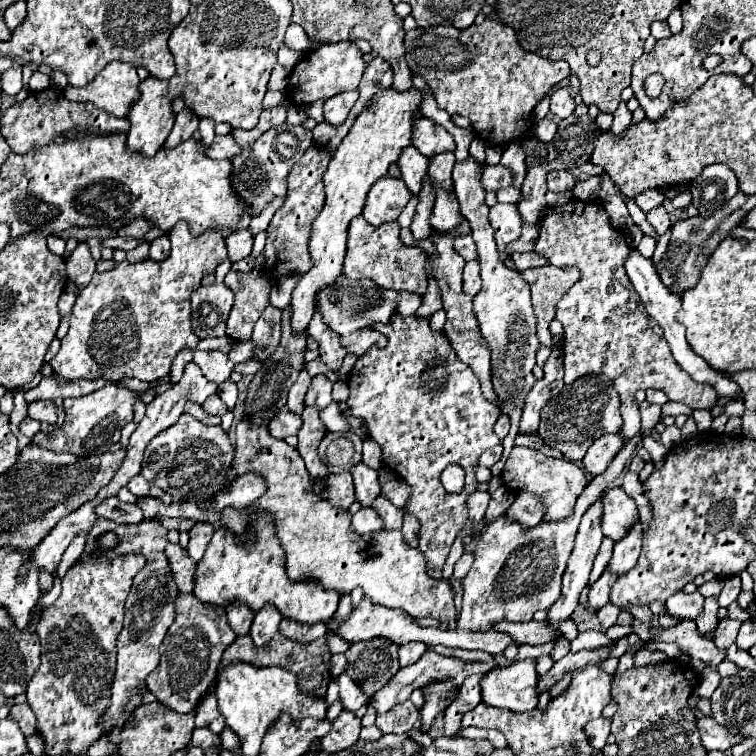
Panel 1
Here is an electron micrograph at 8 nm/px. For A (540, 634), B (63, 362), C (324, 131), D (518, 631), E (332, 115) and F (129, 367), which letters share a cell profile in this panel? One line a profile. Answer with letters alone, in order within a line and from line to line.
A D
B F
C
E

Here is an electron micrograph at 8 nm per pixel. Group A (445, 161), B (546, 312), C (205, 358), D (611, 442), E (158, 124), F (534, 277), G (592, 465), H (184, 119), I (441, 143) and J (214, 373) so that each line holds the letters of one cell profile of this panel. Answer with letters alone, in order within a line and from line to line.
A
B F
C J
D G
E
H
I

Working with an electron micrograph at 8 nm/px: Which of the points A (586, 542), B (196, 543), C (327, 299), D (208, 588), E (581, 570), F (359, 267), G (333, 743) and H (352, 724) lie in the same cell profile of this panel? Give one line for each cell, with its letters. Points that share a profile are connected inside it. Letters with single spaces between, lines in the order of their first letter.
A E
B
C
D
F
G H

